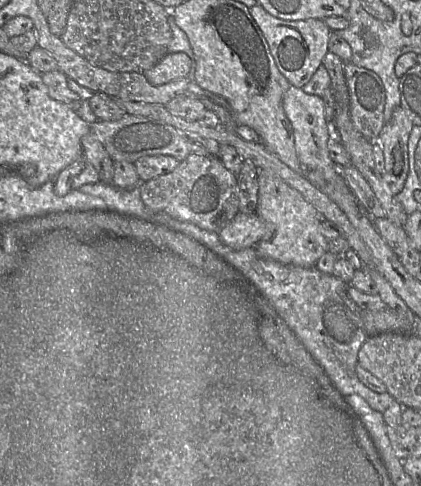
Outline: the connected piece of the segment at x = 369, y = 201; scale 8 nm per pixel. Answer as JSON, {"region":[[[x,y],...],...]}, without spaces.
{"region":[[[352,164],[350,166],[339,167],[339,169],[365,211],[372,218],[386,217],[379,199],[360,171]]]}

